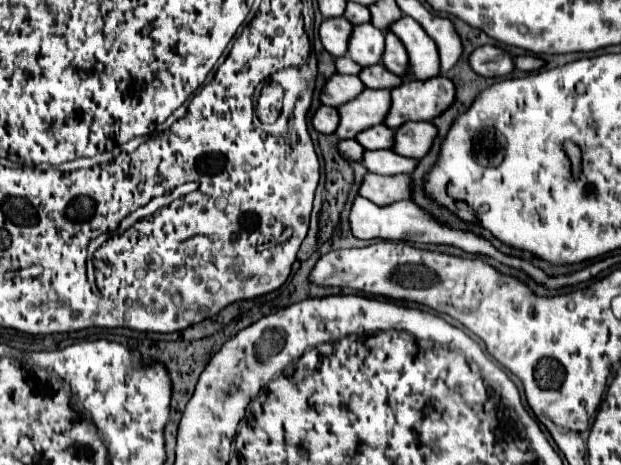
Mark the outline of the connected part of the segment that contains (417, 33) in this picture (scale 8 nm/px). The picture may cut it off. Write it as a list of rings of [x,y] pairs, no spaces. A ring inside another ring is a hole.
[[[402,16],[402,20],[390,26],[406,46],[410,56],[410,72],[408,80],[428,80],[440,74],[440,54],[436,42],[426,34],[426,30],[410,16]]]

